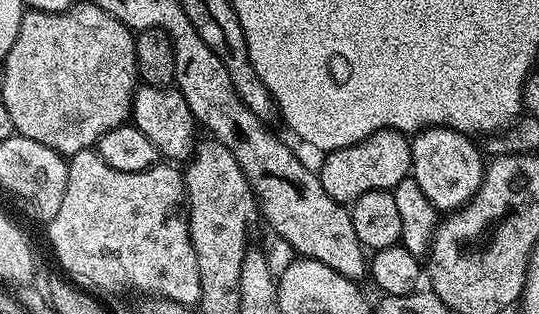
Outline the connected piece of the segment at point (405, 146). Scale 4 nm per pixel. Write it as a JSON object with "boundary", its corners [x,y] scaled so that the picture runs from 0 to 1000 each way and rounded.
{"boundary":[[[735,411],[694,417],[679,443],[657,455],[649,468],[618,475],[590,535],[590,561],[597,596],[605,596],[605,621],[633,646],[651,646],[664,621],[679,621],[679,608],[709,608],[746,583],[764,545],[764,452],[751,427]]]}

